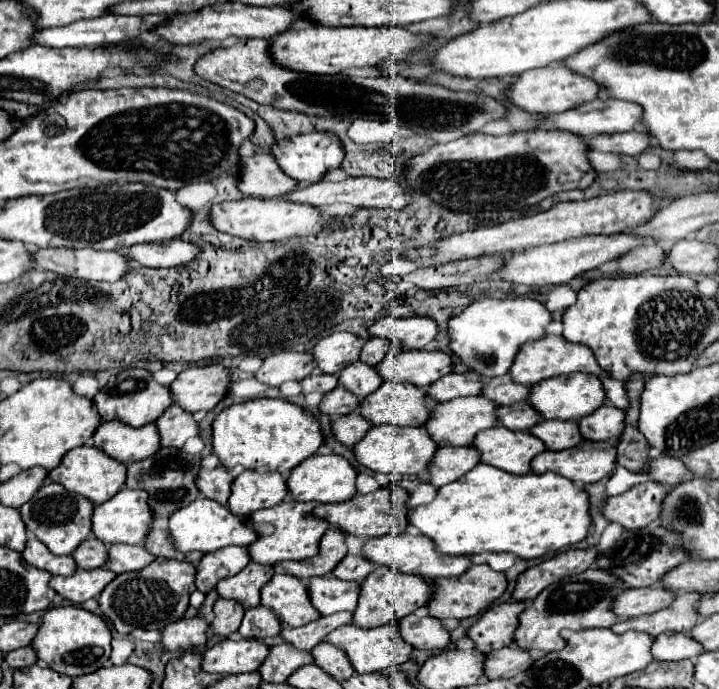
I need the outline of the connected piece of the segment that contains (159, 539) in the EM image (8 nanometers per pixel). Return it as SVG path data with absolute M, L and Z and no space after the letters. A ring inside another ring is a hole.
M156 520L156 522L152 524L152 530L150 530L144 546L146 546L148 550L152 550L154 556L186 560L186 562L192 562L192 564L198 564L198 562L202 560L202 556L204 556L204 554L200 554L200 552L188 552L188 554L184 554L184 552L176 550L174 544L172 544L172 538L170 538L170 530L166 528L166 522L162 522L162 520Z

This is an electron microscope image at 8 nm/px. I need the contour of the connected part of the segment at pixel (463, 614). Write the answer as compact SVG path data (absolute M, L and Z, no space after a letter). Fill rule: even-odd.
M482 564L482 566L470 566L462 576L456 576L456 578L440 578L440 580L436 580L436 586L438 586L436 594L428 602L428 614L442 618L442 620L446 620L446 618L462 620L462 618L478 616L494 600L498 600L504 594L508 580L502 572L496 572L490 566Z

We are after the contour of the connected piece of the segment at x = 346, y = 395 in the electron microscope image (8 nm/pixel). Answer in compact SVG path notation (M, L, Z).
M342 386L328 392L324 396L324 400L320 402L320 410L324 414L330 414L332 418L350 414L350 412L354 412L358 408L360 408L360 398L356 394L352 394L352 392L348 392L348 390L344 390Z

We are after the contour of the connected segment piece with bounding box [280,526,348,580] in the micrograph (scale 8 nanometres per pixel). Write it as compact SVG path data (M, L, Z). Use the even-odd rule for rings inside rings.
M328 528L322 542L320 542L320 554L316 558L300 560L300 562L280 562L280 566L300 580L308 580L312 576L326 576L330 574L338 562L348 554L346 548L346 532L340 528Z

